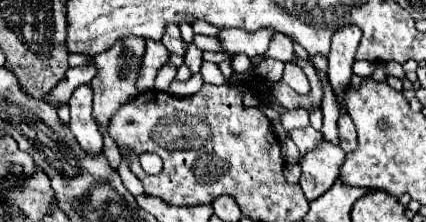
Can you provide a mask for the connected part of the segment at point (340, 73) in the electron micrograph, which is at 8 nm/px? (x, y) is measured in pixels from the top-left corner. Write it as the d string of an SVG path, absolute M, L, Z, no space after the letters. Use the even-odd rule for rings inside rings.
M344 26L332 36L332 50L328 54L328 82L338 100L342 100L342 94L350 88L358 42L360 30L356 30L356 26Z

